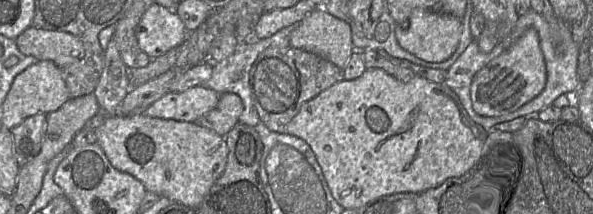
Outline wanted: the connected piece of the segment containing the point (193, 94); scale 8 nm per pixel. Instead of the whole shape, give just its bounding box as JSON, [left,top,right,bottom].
[141,85,220,122]

